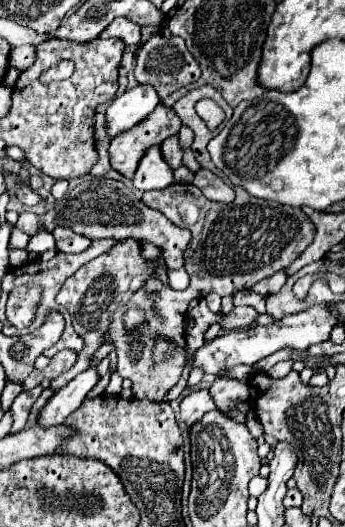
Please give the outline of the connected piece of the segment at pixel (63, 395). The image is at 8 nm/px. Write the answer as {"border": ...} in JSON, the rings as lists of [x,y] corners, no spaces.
{"border":[[[90,367],[86,371],[82,371],[80,375],[76,375],[64,389],[60,389],[60,393],[56,393],[46,407],[42,409],[40,417],[38,417],[38,425],[56,425],[62,423],[72,411],[76,411],[80,407],[80,403],[84,401],[84,397],[88,395],[88,391],[92,387],[96,387],[96,383],[100,381],[98,369]]]}

